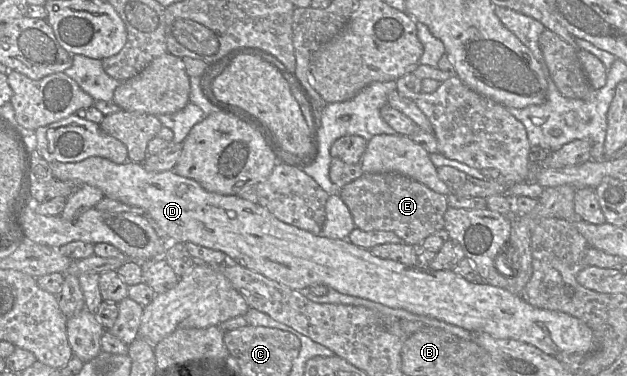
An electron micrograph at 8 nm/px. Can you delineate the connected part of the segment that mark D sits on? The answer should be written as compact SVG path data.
M97 156L89 157L79 162L63 163L63 162L57 161L49 164L54 177L56 177L59 180L73 181L73 182L78 182L79 184L87 184L87 185L97 187L103 192L105 197L108 197L110 199L119 201L127 205L137 206L142 208L144 210L144 215L146 215L157 226L157 228L161 230L162 237L164 237L164 239L171 238L173 239L172 242L190 241L192 243L195 243L197 245L200 245L206 248L219 250L225 253L228 256L228 258L231 260L231 262L235 262L252 271L260 273L265 277L271 280L274 280L280 284L283 284L291 289L306 291L312 285L321 284L321 285L333 288L341 294L368 299L370 301L380 303L390 308L403 309L416 315L428 316L428 317L443 321L445 323L463 328L472 333L485 332L490 334L492 337L496 339L513 339L516 341L521 341L526 344L533 345L536 348L543 351L544 353L557 358L569 357L569 356L585 356L591 353L595 349L596 338L591 328L589 328L581 320L567 313L534 307L531 304L527 303L521 296L512 293L506 288L493 286L485 282L479 283L479 284L470 282L465 278L459 276L453 270L437 271L437 270L431 270L430 268L421 268L419 266L405 265L403 263L393 261L390 259L382 259L382 258L376 257L370 252L370 250L358 247L352 244L351 242L349 242L347 239L331 239L331 238L324 237L322 235L314 235L309 231L297 228L295 226L292 226L280 221L272 213L270 213L265 207L261 206L259 203L253 203L251 201L245 200L241 198L239 195L222 195L214 192L209 192L205 190L197 181L187 177L180 176L176 174L173 170L167 170L163 172L152 172L152 171L146 170L143 163L136 163L128 160L123 164L116 164L106 158L97 157Z

